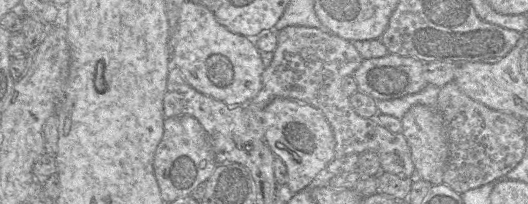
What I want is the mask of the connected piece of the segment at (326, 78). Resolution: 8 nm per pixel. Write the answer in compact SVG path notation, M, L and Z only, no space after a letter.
M305 26L283 28L278 32L278 44L273 60L263 72L262 88L246 105L246 125L249 134L255 139L265 140L262 111L272 100L297 100L314 106L327 119L336 142L335 158L374 151L379 157L382 171L403 177L415 177L417 174L411 149L403 133L392 133L376 118L359 116L350 103L350 97L343 91L344 78L353 75L362 62L363 58L351 41L330 31Z

